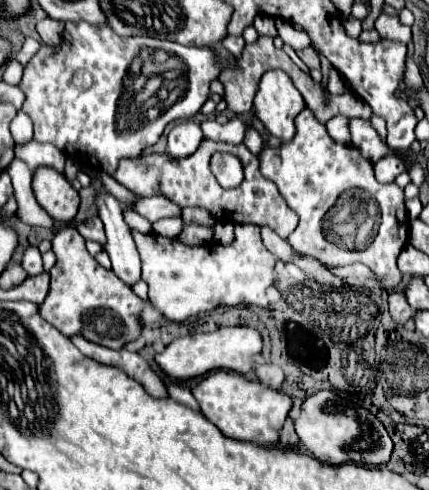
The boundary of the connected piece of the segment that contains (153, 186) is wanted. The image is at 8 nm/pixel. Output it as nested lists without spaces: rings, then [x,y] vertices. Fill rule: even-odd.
[[[204,139],[198,147],[198,151],[184,159],[172,159],[168,153],[150,153],[150,155],[138,155],[138,157],[126,157],[120,159],[114,175],[120,185],[136,193],[138,197],[154,197],[164,195],[170,201],[174,201],[180,207],[204,207],[208,209],[218,221],[230,221],[230,223],[254,223],[258,227],[270,227],[276,231],[282,239],[286,239],[298,225],[298,215],[286,205],[282,195],[278,193],[276,185],[260,175],[258,171],[258,157],[252,155],[244,143],[232,145],[232,143],[214,143],[210,139]],[[214,151],[228,151],[236,155],[240,161],[246,161],[246,177],[240,187],[236,189],[222,189],[218,181],[214,179],[208,161]]]

